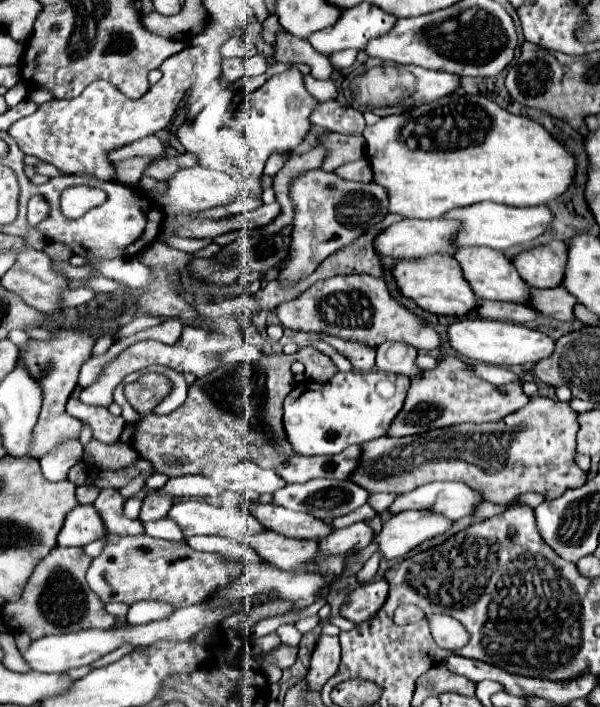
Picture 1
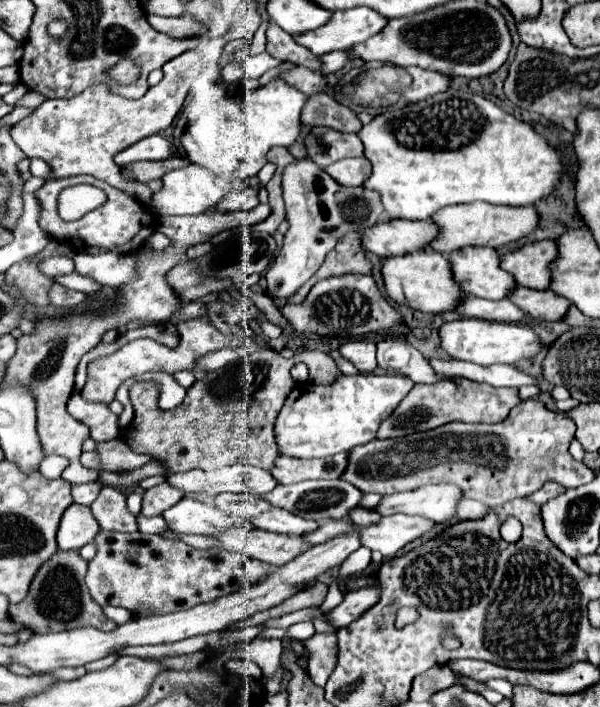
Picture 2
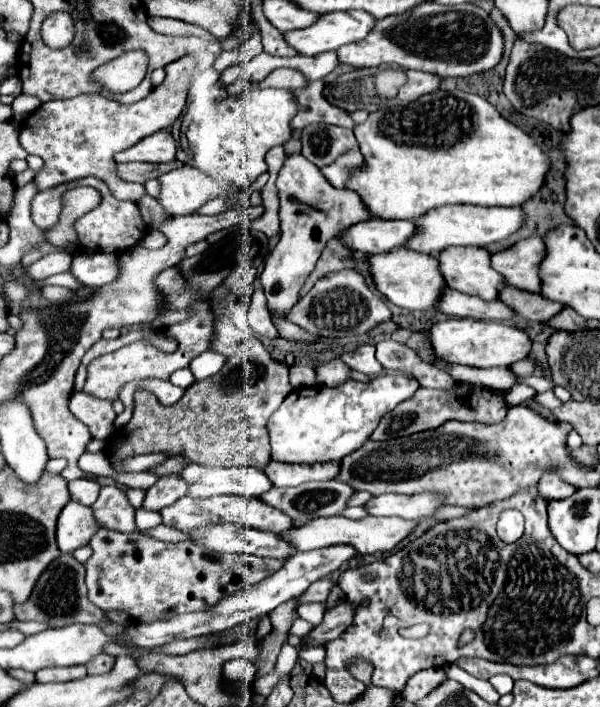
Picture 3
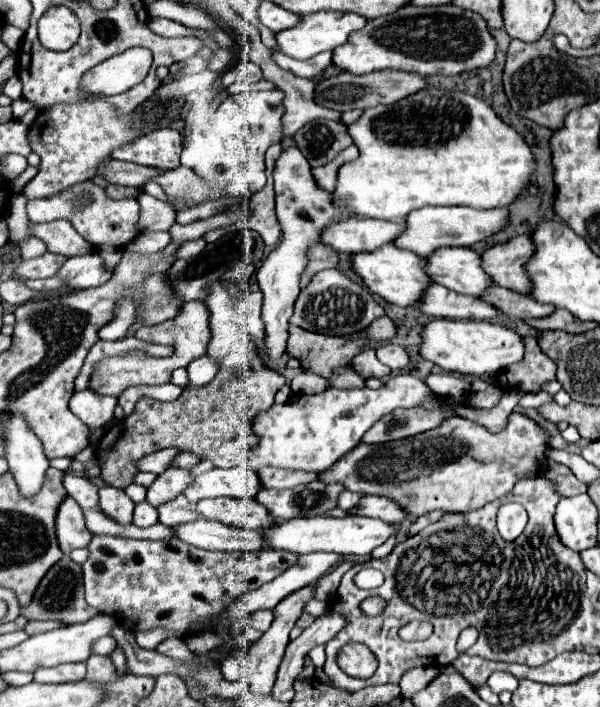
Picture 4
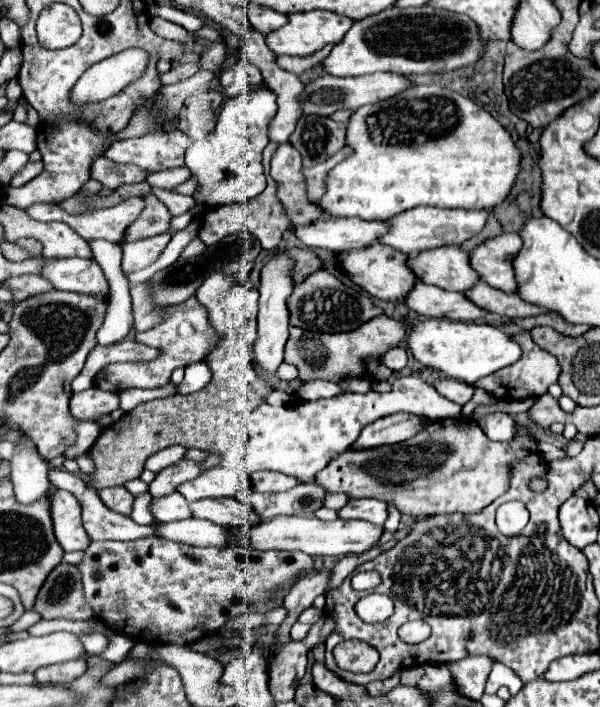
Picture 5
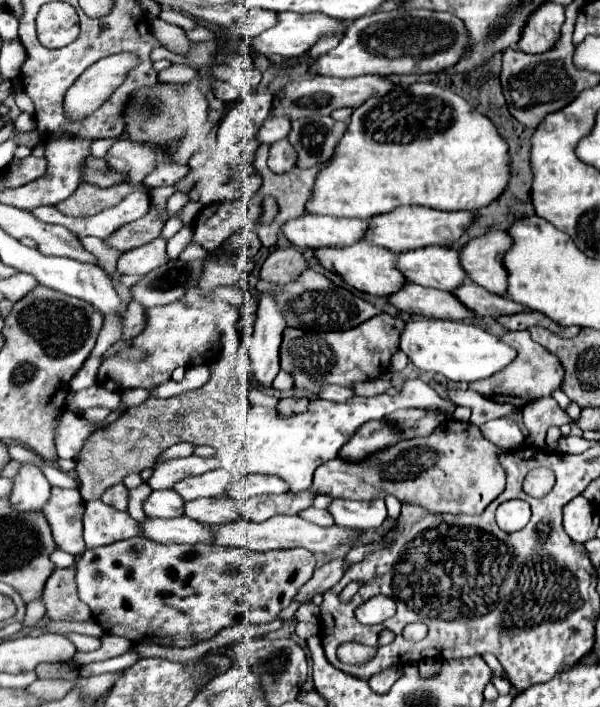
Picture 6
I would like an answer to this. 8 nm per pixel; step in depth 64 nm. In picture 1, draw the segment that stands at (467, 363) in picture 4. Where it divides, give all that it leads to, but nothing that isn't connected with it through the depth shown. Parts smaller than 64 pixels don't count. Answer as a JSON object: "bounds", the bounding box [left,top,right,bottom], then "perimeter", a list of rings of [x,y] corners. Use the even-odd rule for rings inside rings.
{"bounds":[448,318,556,366],"perimeter":[[[466,318],[450,324],[448,340],[462,358],[496,364],[496,366],[540,362],[544,358],[550,358],[556,348],[556,340],[552,340],[540,330],[528,328],[526,324],[508,324],[508,322],[492,322],[492,320],[476,320],[476,318]]]}

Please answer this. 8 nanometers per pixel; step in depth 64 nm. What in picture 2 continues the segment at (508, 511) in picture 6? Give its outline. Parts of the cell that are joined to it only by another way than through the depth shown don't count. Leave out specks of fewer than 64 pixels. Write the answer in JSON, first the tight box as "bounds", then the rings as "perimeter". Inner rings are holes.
{"bounds":[500,518,522,542],"perimeter":[[[508,518],[508,520],[502,524],[502,528],[500,528],[500,534],[502,534],[504,540],[508,540],[508,542],[516,542],[516,540],[520,538],[520,532],[522,532],[522,528],[520,528],[520,522],[518,522],[516,518]]]}

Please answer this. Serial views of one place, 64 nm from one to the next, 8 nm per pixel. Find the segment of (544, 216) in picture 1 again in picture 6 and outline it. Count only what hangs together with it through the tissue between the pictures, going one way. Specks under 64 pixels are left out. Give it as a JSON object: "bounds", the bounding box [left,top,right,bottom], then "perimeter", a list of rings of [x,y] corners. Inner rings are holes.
{"bounds":[364,206,474,254],"perimeter":[[[426,206],[396,208],[396,212],[378,216],[376,220],[368,220],[368,232],[364,240],[400,254],[400,252],[408,252],[408,250],[424,248],[432,244],[444,246],[448,242],[456,242],[470,228],[472,222],[474,222],[474,212],[444,212],[444,210],[434,210]]]}

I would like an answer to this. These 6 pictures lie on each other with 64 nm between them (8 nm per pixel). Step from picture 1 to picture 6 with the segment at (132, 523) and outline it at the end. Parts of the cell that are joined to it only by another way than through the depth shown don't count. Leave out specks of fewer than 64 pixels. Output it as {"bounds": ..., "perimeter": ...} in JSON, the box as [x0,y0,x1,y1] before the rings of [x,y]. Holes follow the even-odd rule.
{"bounds":[102,484,128,510],"perimeter":[[[124,484],[112,486],[102,494],[102,502],[116,508],[116,510],[126,510],[128,508],[128,488]]]}

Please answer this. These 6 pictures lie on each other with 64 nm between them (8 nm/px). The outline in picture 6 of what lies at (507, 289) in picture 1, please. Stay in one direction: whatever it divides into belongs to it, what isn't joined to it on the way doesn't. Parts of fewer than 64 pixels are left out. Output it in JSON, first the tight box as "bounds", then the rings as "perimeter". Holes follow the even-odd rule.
{"bounds":[398,246,466,292],"perimeter":[[[428,246],[416,252],[402,252],[398,268],[410,282],[448,292],[466,280],[458,250],[446,246]]]}

